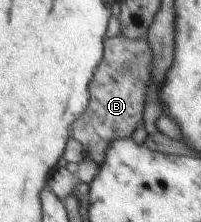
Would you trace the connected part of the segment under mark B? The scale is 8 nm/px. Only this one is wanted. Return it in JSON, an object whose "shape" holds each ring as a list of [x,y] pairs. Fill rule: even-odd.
{"shape":[[[117,35],[107,40],[107,48],[103,48],[103,64],[99,64],[95,80],[91,80],[91,104],[87,104],[87,112],[83,112],[81,120],[75,120],[75,128],[71,128],[81,144],[83,156],[93,160],[95,164],[101,162],[109,144],[109,140],[99,138],[129,137],[135,127],[143,126],[141,120],[143,96],[150,77],[148,75],[150,67],[151,54],[146,38],[131,41]]]}

